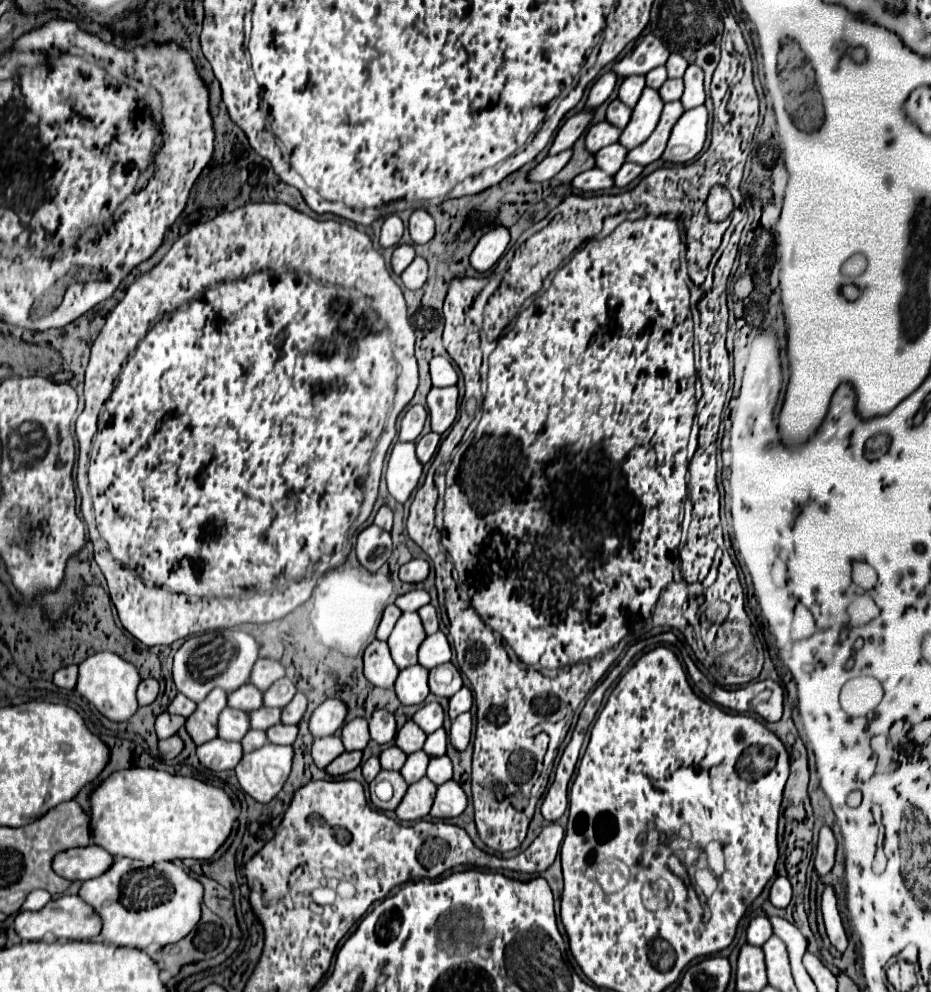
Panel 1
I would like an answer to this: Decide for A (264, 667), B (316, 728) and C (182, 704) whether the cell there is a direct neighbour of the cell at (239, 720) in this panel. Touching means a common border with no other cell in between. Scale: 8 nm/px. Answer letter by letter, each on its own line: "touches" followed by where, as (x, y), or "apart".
A: apart
B: apart
C: apart

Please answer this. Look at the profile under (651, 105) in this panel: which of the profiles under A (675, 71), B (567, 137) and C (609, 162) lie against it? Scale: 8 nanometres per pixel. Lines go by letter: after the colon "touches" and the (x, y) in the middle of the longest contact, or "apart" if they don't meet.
A: apart
B: apart
C: touches (623, 145)

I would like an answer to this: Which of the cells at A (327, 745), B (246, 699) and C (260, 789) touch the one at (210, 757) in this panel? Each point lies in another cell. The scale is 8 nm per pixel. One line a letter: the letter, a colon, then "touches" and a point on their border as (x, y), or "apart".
A: apart
B: apart
C: touches (239, 760)

